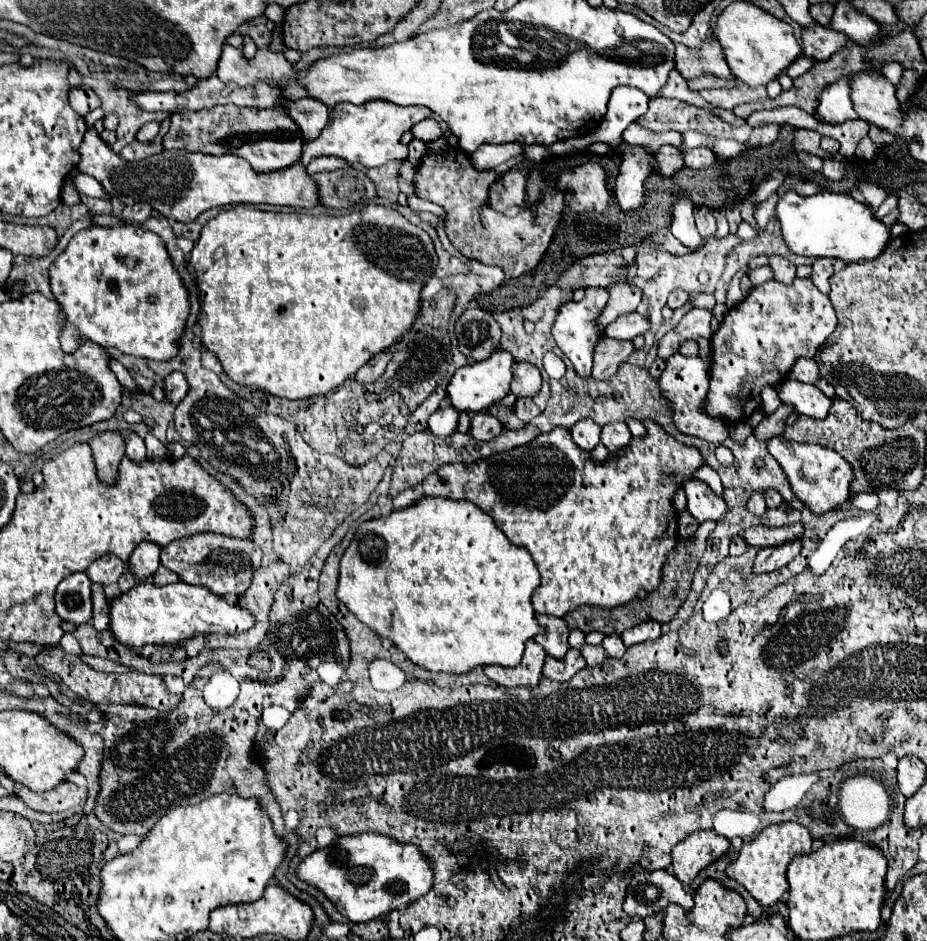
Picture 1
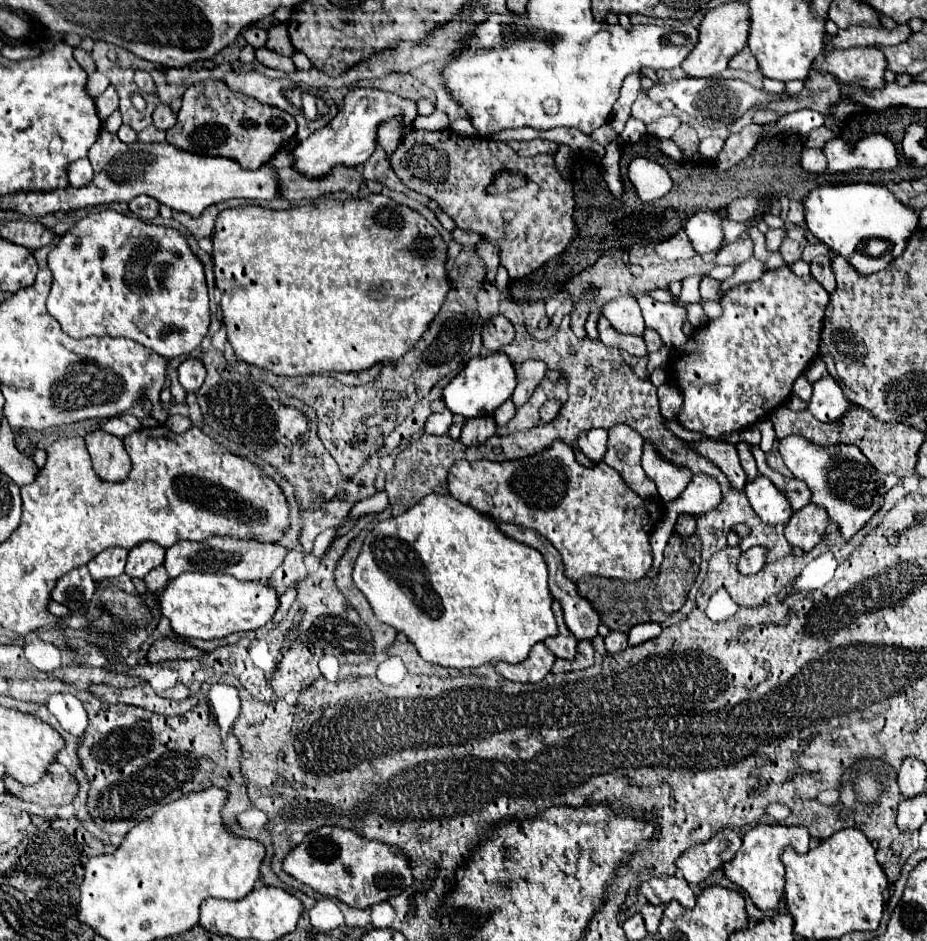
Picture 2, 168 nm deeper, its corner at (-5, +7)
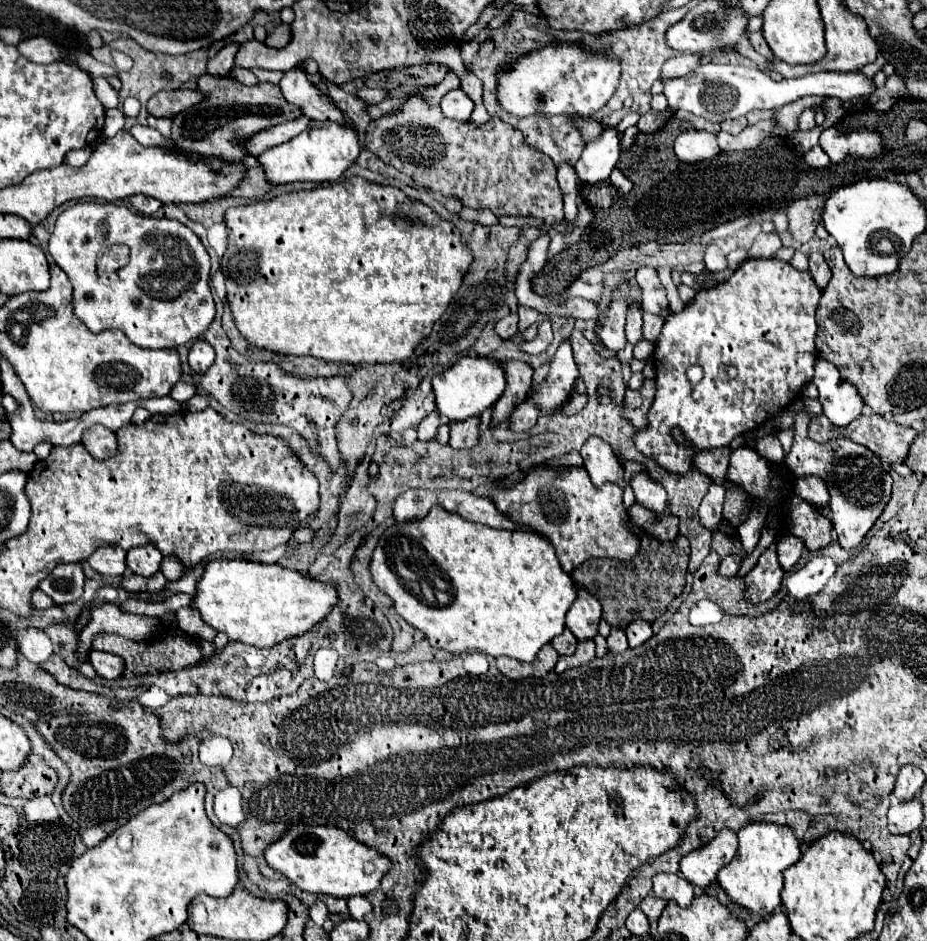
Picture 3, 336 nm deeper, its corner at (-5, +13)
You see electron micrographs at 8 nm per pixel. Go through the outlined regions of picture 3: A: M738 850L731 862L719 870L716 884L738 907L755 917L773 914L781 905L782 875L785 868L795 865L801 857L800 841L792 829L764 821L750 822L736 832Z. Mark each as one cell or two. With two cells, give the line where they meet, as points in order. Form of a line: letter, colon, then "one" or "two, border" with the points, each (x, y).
A: one

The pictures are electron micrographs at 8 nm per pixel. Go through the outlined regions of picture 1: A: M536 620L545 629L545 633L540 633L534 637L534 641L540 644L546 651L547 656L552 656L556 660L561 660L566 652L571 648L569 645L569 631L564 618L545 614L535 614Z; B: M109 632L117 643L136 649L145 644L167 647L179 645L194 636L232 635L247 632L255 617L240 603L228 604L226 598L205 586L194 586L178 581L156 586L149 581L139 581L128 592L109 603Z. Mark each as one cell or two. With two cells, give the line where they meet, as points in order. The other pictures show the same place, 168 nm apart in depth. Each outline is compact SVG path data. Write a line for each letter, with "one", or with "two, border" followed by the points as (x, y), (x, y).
A: one
B: one

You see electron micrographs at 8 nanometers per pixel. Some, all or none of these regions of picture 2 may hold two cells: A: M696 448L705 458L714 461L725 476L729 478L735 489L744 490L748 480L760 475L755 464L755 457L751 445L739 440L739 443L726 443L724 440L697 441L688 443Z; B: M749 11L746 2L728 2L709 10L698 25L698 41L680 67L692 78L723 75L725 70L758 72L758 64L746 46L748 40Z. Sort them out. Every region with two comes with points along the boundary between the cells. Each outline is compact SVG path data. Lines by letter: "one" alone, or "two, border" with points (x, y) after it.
A: two, border (735, 445), (741, 467), (748, 479)
B: two, border (746, 46), (727, 63), (728, 69)

